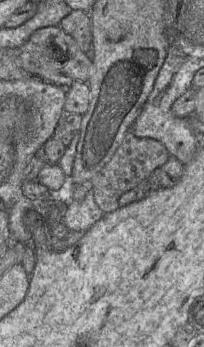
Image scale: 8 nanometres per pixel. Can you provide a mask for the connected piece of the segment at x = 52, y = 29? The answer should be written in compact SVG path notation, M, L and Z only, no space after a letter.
M49 26L34 32L21 47L17 64L30 76L58 86L71 87L75 82L87 82L92 61L60 26Z

